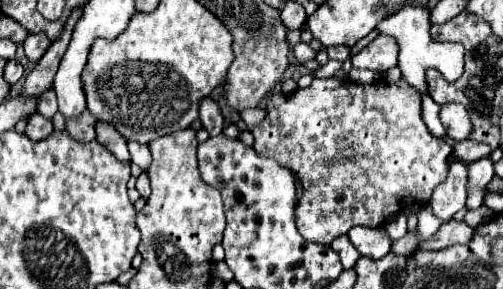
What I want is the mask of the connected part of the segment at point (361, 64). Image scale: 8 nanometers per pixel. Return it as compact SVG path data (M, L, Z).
M380 34L366 48L352 56L354 68L368 68L374 72L386 72L398 62L398 42L392 36Z

